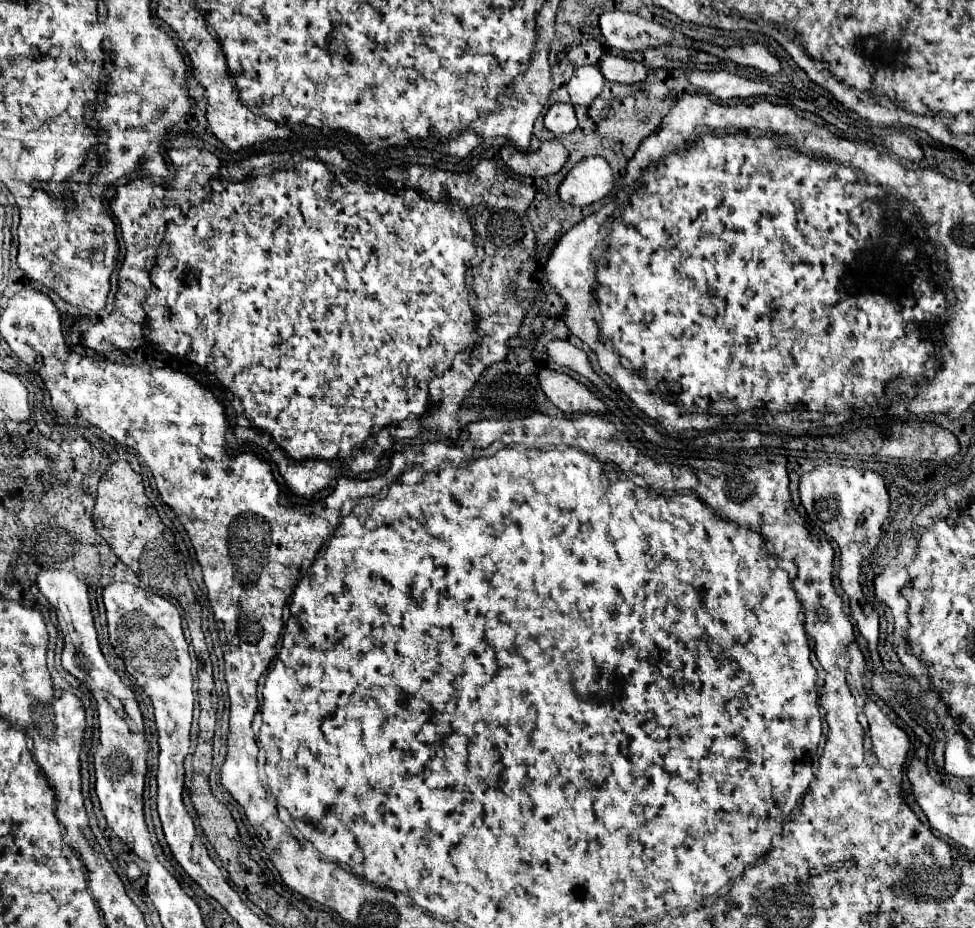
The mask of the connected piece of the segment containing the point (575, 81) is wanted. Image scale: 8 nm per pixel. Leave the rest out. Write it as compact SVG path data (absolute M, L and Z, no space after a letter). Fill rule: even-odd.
M586 65L586 67L576 67L574 75L568 83L568 93L572 97L572 103L578 105L590 105L602 91L604 87L604 75L600 73L598 67Z

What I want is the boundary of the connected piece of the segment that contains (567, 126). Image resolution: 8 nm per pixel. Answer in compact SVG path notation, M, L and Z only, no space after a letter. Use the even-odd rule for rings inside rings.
M554 103L544 117L544 125L548 131L552 131L556 135L572 133L578 125L576 115L574 115L574 107L570 103Z

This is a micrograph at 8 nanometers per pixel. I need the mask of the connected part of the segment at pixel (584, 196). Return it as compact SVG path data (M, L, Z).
M604 157L582 159L560 183L558 195L562 201L584 207L604 199L614 189L614 173Z

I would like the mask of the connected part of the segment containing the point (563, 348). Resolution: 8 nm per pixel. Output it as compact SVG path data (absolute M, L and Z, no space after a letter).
M550 341L550 343L546 345L546 353L548 353L548 357L550 357L554 363L558 363L558 365L562 365L562 367L568 367L568 369L580 373L582 377L590 379L600 391L604 391L604 393L608 393L608 395L612 393L612 389L596 375L596 371L594 371L592 365L590 365L588 355L586 355L580 347L572 345L572 343L568 343L568 341Z

